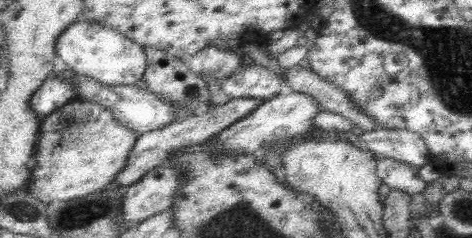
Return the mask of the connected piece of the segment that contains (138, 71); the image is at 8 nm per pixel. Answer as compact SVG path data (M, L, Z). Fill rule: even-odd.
M80 18L57 36L55 52L60 65L107 86L133 85L144 78L143 72L147 66L143 48L135 41L102 22Z

